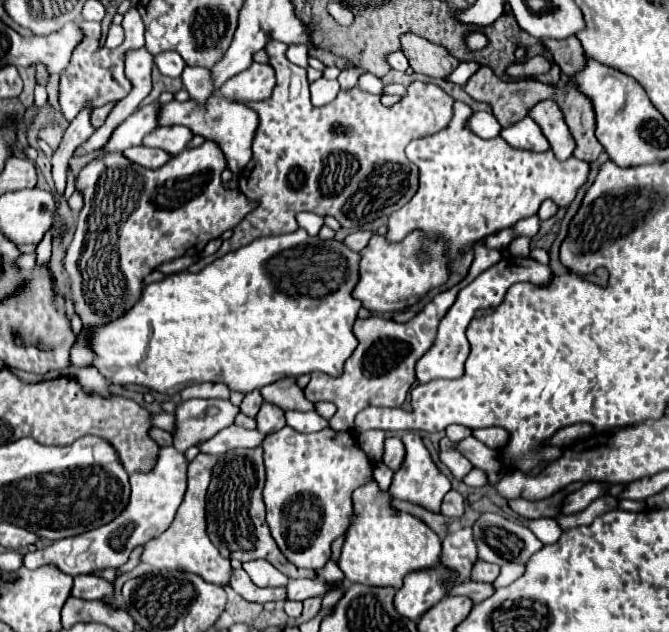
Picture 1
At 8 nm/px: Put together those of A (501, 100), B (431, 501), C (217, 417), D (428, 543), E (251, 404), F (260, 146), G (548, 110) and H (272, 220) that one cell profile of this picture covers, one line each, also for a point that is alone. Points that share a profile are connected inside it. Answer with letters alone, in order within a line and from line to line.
A
B
C
D
E
F H
G

